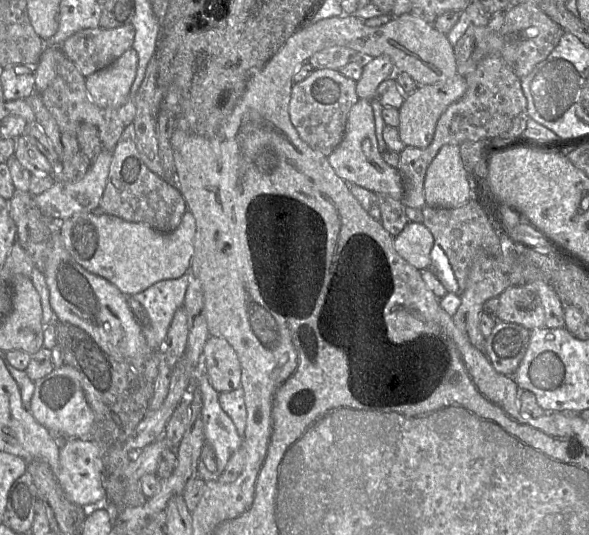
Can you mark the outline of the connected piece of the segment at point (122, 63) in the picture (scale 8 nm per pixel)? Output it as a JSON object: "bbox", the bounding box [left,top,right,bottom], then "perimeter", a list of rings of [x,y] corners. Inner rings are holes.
{"bbox":[85,48,138,108],"perimeter":[[[129,48],[109,66],[85,77],[91,101],[102,108],[122,107],[130,98],[137,66],[138,54]]]}

